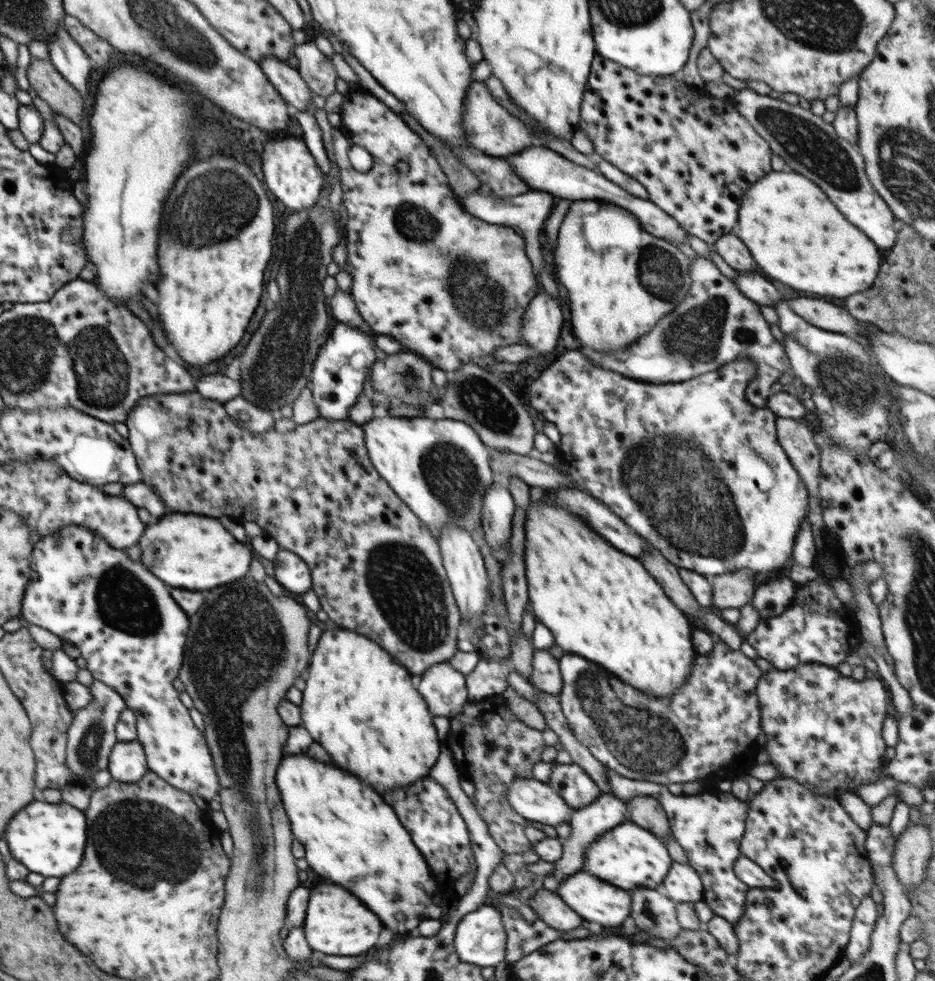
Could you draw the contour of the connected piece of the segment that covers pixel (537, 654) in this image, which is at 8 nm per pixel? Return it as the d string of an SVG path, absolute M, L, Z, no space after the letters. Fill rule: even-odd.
M535 649L532 659L533 669L528 682L548 694L555 696L560 694L563 682L558 661L550 655L548 649Z

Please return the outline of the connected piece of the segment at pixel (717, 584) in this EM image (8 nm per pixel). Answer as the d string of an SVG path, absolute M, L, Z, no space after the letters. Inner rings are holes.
M740 570L710 578L714 594L713 610L740 609L751 603L758 588L755 576L754 572Z

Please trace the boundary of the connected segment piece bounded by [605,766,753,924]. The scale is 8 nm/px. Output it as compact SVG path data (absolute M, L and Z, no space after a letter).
M607 768L610 786L615 796L627 802L636 795L650 795L656 798L667 814L671 834L682 846L689 865L699 874L703 884L703 901L715 915L736 924L747 910L747 895L753 893L734 872L733 864L741 856L740 839L745 833L745 820L749 809L746 800L736 798L732 793L702 790L696 794L674 795L666 785L655 782L636 781Z

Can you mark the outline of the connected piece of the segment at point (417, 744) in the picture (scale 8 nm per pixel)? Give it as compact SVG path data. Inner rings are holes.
M328 623L322 632L312 661L307 666L308 676L301 687L303 700L301 726L320 744L336 766L358 776L362 782L380 793L400 789L429 776L440 754L441 741L436 735L434 716L416 687L415 677L401 664L394 664L390 656L372 640Z

